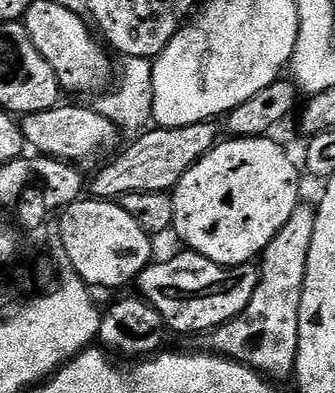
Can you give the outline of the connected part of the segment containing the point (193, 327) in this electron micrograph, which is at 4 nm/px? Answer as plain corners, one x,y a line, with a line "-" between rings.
183,251
169,261
153,260
134,282
139,296
162,315
165,326
176,333
211,334
218,326
232,321
254,299
254,291
260,282
260,270
255,264
219,265
206,259
201,253

